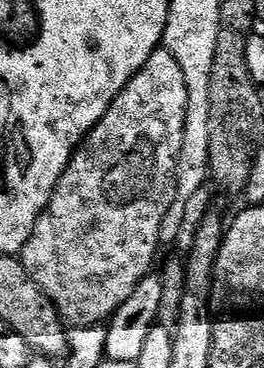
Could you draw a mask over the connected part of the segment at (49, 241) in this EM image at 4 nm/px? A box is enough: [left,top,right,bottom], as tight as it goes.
[21,49,189,326]

